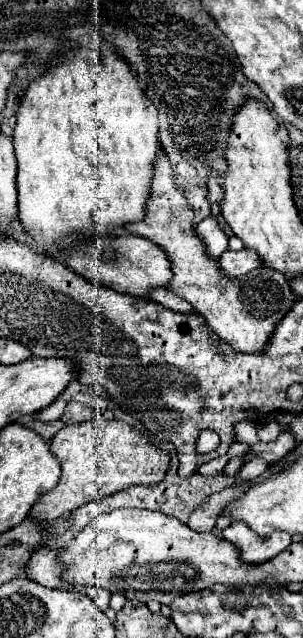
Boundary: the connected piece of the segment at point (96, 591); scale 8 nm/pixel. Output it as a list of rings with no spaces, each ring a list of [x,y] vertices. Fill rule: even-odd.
[[[75,586],[73,590],[79,590],[79,592],[85,592],[93,602],[95,602],[95,606],[101,610],[101,612],[107,612],[107,608],[109,608],[109,598],[111,598],[111,594],[109,594],[109,590],[105,590],[105,588],[101,588],[101,586],[89,586],[89,588],[83,588],[83,586]]]

